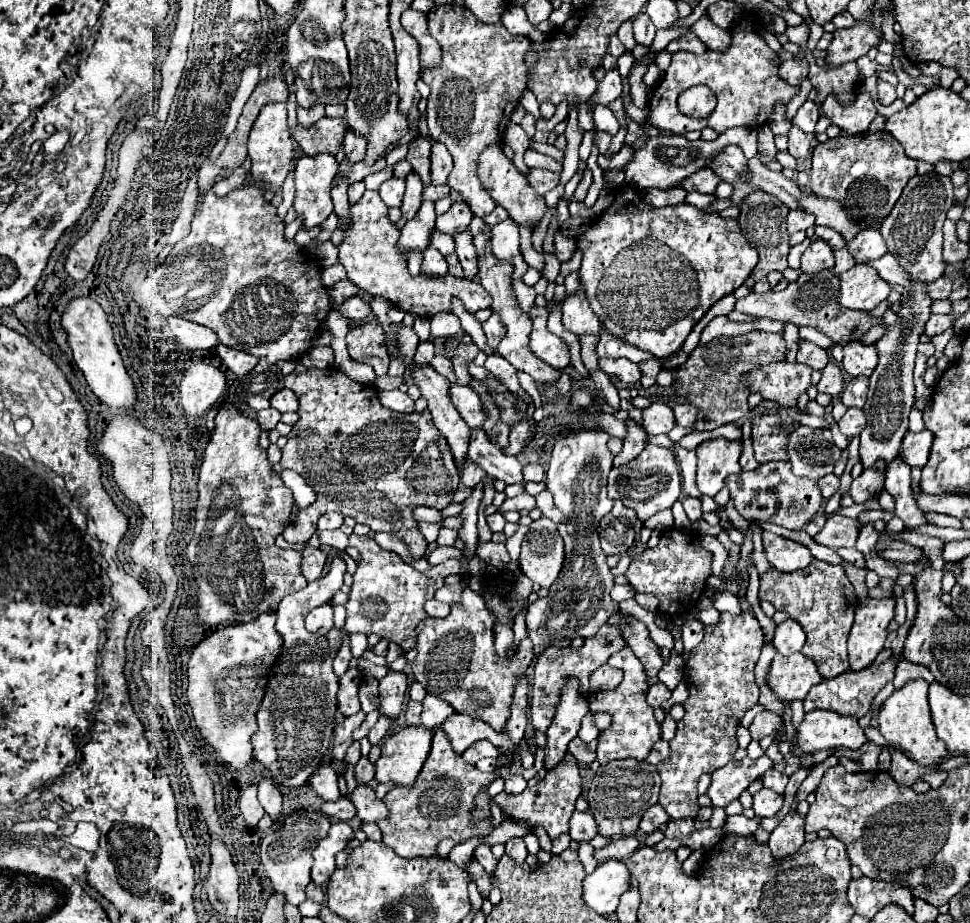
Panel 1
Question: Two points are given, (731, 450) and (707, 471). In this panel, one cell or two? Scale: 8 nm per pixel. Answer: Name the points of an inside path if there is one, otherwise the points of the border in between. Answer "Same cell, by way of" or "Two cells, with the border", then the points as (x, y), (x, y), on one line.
Same cell, by way of (710, 464)

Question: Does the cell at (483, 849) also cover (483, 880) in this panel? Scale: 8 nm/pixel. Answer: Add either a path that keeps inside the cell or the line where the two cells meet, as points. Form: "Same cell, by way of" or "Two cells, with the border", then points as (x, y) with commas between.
Two cells, with the border (473, 859), (476, 859), (484, 867), (484, 870), (486, 870), (486, 872), (488, 872), (488, 874), (491, 875)

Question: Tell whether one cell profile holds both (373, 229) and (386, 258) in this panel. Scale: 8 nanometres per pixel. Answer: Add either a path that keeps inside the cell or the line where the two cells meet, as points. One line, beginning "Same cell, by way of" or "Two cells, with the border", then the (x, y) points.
Same cell, by way of (385, 244)

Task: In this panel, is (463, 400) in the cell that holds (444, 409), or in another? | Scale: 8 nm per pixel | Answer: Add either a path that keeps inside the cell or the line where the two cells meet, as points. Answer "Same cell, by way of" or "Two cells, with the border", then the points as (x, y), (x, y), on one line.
Two cells, with the border (451, 384), (450, 394), (452, 402), (459, 415), (466, 422), (467, 427), (471, 429)

